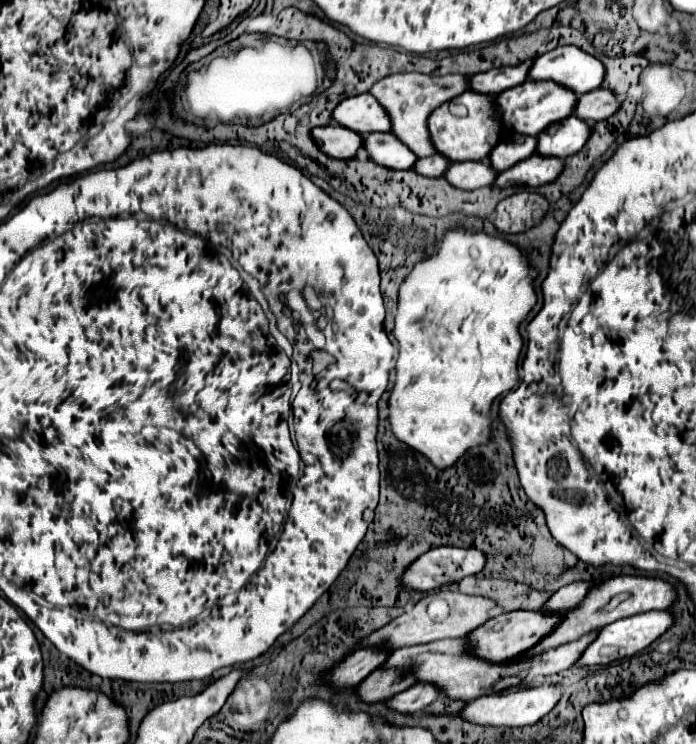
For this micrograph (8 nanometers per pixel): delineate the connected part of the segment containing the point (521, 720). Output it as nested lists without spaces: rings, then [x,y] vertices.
[[[538,686],[538,688],[522,688],[518,692],[502,694],[502,696],[480,696],[476,700],[470,700],[464,704],[464,708],[458,712],[460,718],[468,720],[470,724],[480,724],[480,726],[506,726],[506,728],[518,728],[518,726],[528,726],[538,722],[544,714],[548,714],[556,702],[560,700],[562,686]]]

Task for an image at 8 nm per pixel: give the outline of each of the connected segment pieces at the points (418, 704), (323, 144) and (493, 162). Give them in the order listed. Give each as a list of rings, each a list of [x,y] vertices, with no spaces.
[[[414,684],[408,690],[392,696],[386,702],[386,706],[400,714],[418,714],[418,712],[422,712],[422,708],[426,708],[436,698],[438,698],[438,690],[434,686]]]
[[[338,124],[314,128],[312,138],[324,154],[328,154],[332,158],[342,158],[342,160],[354,158],[356,150],[362,146],[360,134],[356,134],[344,126],[338,126]]]
[[[514,136],[514,138],[502,140],[494,146],[488,156],[488,162],[496,172],[502,172],[502,170],[508,170],[510,166],[514,166],[516,162],[530,158],[534,154],[534,150],[536,150],[534,136],[518,136],[518,138]]]

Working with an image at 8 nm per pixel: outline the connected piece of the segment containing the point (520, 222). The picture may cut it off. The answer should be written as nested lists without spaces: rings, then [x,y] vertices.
[[[518,192],[504,198],[496,206],[494,226],[502,234],[526,232],[532,226],[540,224],[546,210],[548,210],[548,202],[544,196],[536,192]]]

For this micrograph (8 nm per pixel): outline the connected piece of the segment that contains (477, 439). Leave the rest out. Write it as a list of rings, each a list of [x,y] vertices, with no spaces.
[[[462,228],[450,230],[444,238],[444,242],[440,244],[438,252],[432,254],[432,258],[418,262],[412,272],[408,274],[408,278],[404,280],[404,286],[400,286],[400,298],[398,298],[398,314],[396,314],[396,324],[394,324],[394,336],[400,344],[400,356],[396,362],[396,384],[390,392],[390,424],[392,424],[392,432],[396,434],[396,438],[408,446],[412,446],[414,450],[422,452],[426,458],[432,460],[432,464],[436,464],[438,468],[448,468],[456,462],[456,458],[460,458],[460,454],[464,454],[468,448],[484,444],[488,440],[488,432],[490,432],[490,420],[488,420],[488,410],[492,400],[498,394],[510,392],[516,382],[518,382],[518,356],[522,350],[522,336],[518,332],[520,322],[526,318],[526,314],[532,310],[532,306],[536,304],[536,292],[532,288],[532,280],[534,280],[536,272],[532,268],[528,268],[528,260],[522,256],[522,252],[502,240],[502,238],[494,238],[488,236],[484,232],[474,232],[468,234]]]

